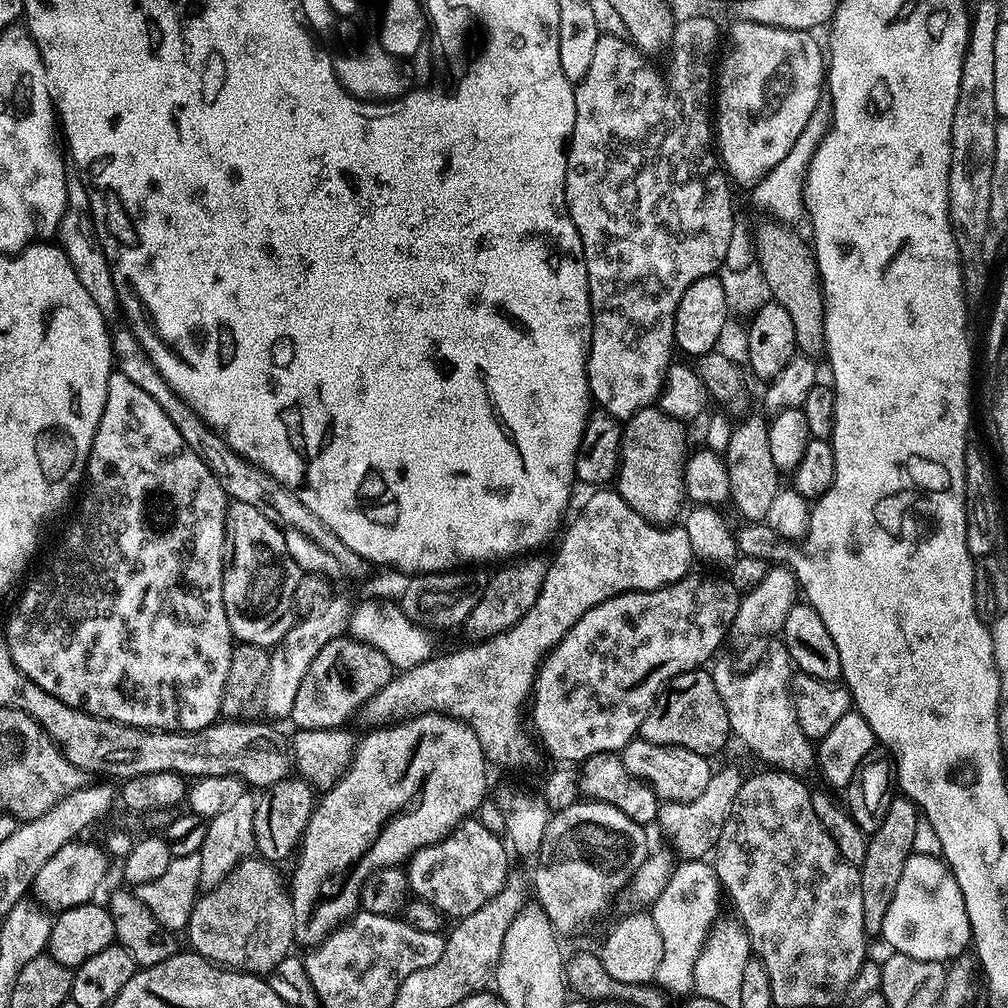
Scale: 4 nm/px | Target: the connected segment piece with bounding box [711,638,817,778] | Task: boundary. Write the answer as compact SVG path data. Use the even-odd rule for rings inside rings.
M773 639L769 644L772 645L765 650L764 657L741 676L732 676L728 664L713 667L714 686L718 686L718 694L722 694L722 706L726 706L730 718L732 736L740 739L758 759L765 760L769 769L804 778L811 768L817 767L817 749L802 726L798 726L794 696L790 691L794 665L783 639Z

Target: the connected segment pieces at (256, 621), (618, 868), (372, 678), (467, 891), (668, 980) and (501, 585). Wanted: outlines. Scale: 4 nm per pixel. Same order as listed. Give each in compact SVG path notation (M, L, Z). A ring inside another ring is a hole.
M232 500L226 510L224 527L224 577L222 578L222 602L226 606L226 618L230 622L233 637L239 643L253 644L259 648L271 649L278 643L294 623L294 590L298 590L301 578L298 562L290 558L286 550L284 532L266 514L254 510L246 502Z
M577 802L566 810L555 813L546 826L546 834L542 838L540 855L534 861L536 867L535 903L550 918L552 928L561 937L567 938L583 928L588 928L608 907L612 899L625 887L631 885L633 876L648 857L650 845L645 825L634 822L609 804L595 802Z
M347 634L326 642L326 646L318 650L318 658L310 662L306 678L302 678L302 687L294 698L291 723L296 723L297 729L338 728L347 725L347 720L351 716L353 719L367 700L374 698L382 686L389 684L393 675L390 658L366 642L354 640Z
M469 818L437 844L419 848L412 855L406 864L408 884L419 899L432 903L445 917L469 916L509 883L508 856L509 849L501 837L486 830L477 818Z
M706 860L679 861L671 877L659 892L650 915L654 918L662 936L663 960L658 966L655 981L669 993L689 993L693 987L693 972L698 954L712 925L719 917L718 902L722 898L722 887L717 878L716 867Z
M530 554L497 567L500 569L483 585L478 606L474 606L472 613L464 620L462 632L469 636L467 639L479 642L509 632L523 618L526 610L534 606L534 598L538 598L542 590L542 582L546 582L548 565L549 561L543 560L540 554Z

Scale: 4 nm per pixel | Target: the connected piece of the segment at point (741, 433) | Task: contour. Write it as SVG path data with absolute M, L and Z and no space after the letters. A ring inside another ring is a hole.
M749 415L745 424L735 425L730 434L730 446L722 453L725 468L729 474L728 496L732 504L745 516L748 522L767 521L774 494L782 487L781 473L774 466L770 454L770 434L765 417Z

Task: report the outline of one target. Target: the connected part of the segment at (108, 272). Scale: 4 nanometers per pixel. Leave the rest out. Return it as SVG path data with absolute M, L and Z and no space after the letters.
M76 178L68 181L68 208L62 214L60 231L58 233L59 247L63 248L70 266L74 266L74 274L78 274L78 282L82 282L86 294L102 310L102 318L106 321L115 321L115 316L121 315L121 296L117 294L112 277L112 268L108 265L106 254L100 245L100 239L94 226L94 218L90 210L90 198L88 197L88 184L79 184Z

